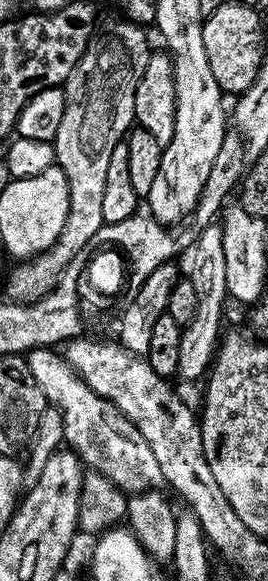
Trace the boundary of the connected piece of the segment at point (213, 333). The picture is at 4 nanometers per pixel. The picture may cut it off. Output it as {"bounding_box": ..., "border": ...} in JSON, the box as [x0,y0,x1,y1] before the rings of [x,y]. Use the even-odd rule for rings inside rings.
{"bounding_box":[175,223,228,406],"border":[[[213,223],[205,229],[202,229],[199,233],[199,240],[195,246],[195,252],[193,254],[193,264],[191,266],[191,272],[189,272],[189,279],[193,282],[193,286],[196,287],[198,308],[197,314],[194,316],[193,322],[186,325],[183,328],[183,334],[181,338],[181,349],[180,349],[180,361],[178,362],[177,376],[178,379],[182,379],[179,384],[176,383],[175,389],[179,397],[186,404],[192,406],[198,405],[203,398],[202,387],[194,381],[200,380],[208,373],[210,366],[213,362],[214,355],[216,353],[221,331],[219,332],[220,326],[223,326],[223,309],[226,307],[228,294],[227,294],[227,283],[225,282],[225,246],[224,246],[224,234],[223,227],[220,223]]]}

